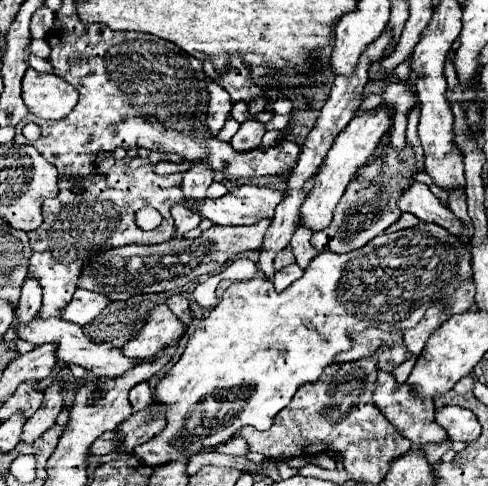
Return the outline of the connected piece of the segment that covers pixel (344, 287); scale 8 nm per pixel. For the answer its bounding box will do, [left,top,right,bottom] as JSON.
[133,222,471,468]

